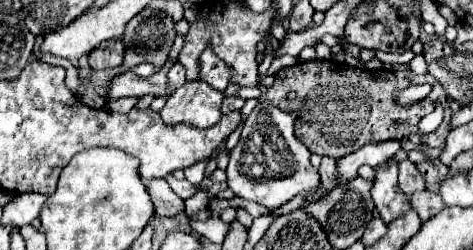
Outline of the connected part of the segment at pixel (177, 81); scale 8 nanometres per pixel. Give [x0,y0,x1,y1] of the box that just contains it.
[167,63,185,95]

